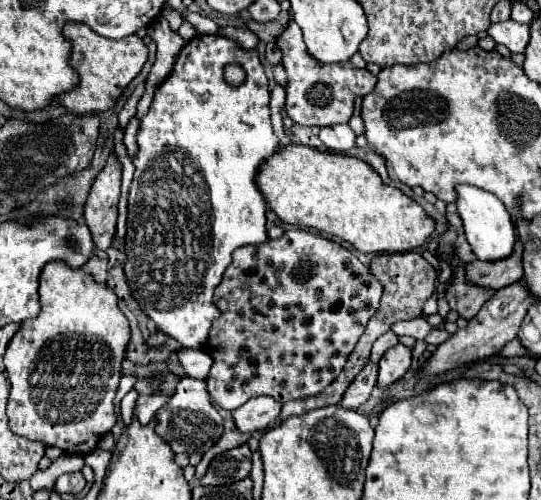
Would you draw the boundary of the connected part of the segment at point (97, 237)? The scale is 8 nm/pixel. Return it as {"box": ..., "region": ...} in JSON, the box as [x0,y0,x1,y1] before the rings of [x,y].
{"box":[85,153,121,251],"region":[[[113,153],[105,169],[93,181],[85,203],[85,223],[91,231],[95,247],[101,251],[107,251],[115,237],[119,189],[121,189],[121,163]]]}

